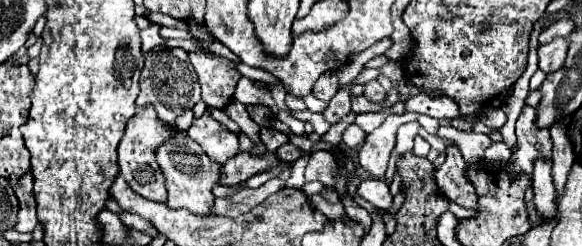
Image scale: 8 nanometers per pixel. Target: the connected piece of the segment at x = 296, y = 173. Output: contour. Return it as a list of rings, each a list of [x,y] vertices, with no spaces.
[[[302,151],[304,155],[296,160],[291,167],[291,176],[286,181],[285,186],[288,188],[301,189],[305,184],[304,171],[309,159],[309,154]]]

